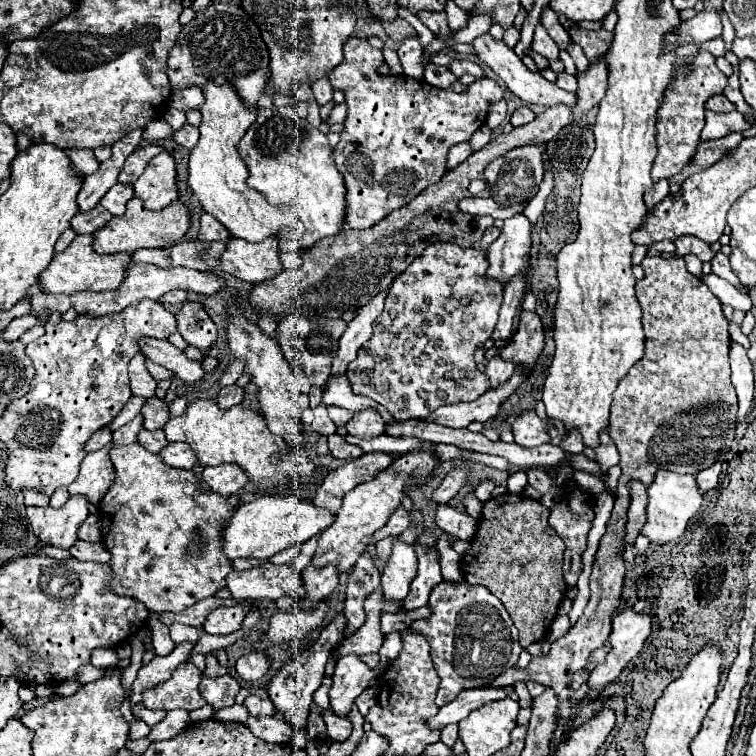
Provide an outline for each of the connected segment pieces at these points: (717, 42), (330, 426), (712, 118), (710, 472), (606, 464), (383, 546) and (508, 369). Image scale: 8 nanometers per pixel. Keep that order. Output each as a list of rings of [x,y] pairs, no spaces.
[[[717,37],[717,39],[711,39],[711,41],[703,43],[703,45],[701,45],[701,49],[705,49],[705,51],[713,53],[715,57],[719,57],[719,55],[725,55],[725,45],[723,45],[723,39],[721,39],[721,37]]]
[[[321,403],[321,405],[317,405],[315,409],[315,419],[313,419],[313,423],[311,423],[311,429],[315,431],[315,433],[319,433],[319,435],[333,435],[335,431],[337,431],[337,427],[335,427],[335,423],[329,419],[329,415],[327,415],[327,409],[325,409],[325,403]]]
[[[707,111],[701,139],[717,139],[733,131],[747,131],[751,127],[753,125],[739,111],[729,111],[729,113]]]
[[[717,461],[715,465],[711,465],[709,469],[703,469],[695,475],[695,481],[697,481],[697,487],[701,489],[701,493],[707,493],[709,489],[713,489],[719,481],[719,473],[721,473],[721,463]]]
[[[603,429],[603,431],[599,433],[599,439],[601,439],[601,443],[599,443],[599,447],[595,449],[595,453],[597,453],[597,461],[599,461],[601,469],[605,469],[605,471],[607,471],[611,465],[617,465],[619,455],[617,455],[615,443],[611,441],[611,437],[609,437],[607,429]]]
[[[385,537],[385,539],[381,539],[381,541],[377,543],[377,555],[379,555],[383,561],[387,561],[387,559],[391,557],[395,539],[397,539],[397,537]]]
[[[497,355],[491,357],[489,363],[485,365],[485,375],[489,377],[489,383],[493,387],[507,383],[513,377],[513,371],[515,371],[515,365],[511,361],[505,361],[505,359],[497,357]]]

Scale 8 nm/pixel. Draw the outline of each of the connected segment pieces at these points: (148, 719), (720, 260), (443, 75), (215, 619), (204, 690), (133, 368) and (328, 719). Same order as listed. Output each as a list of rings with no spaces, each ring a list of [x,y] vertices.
[[[143,703],[133,705],[131,711],[133,711],[133,715],[141,717],[149,727],[157,725],[157,721],[161,721],[161,717],[165,717],[165,709],[147,709],[147,707],[143,707]]]
[[[719,251],[719,253],[713,257],[711,265],[713,265],[713,273],[715,273],[715,275],[727,279],[729,283],[733,283],[735,287],[741,289],[741,285],[737,285],[737,277],[733,277],[733,271],[729,269],[729,259],[727,259],[727,255],[723,255],[723,253]]]
[[[429,63],[429,65],[425,67],[425,81],[431,83],[431,85],[435,85],[435,87],[447,89],[453,81],[457,81],[457,77],[453,77],[453,73],[451,73],[447,67]]]
[[[237,603],[233,607],[219,607],[211,611],[203,623],[203,631],[211,635],[227,635],[241,627],[245,615],[249,611],[247,603]]]
[[[227,673],[221,677],[203,677],[199,691],[209,705],[213,705],[215,709],[221,709],[221,707],[229,707],[235,703],[235,693],[239,691],[239,685]]]
[[[137,353],[129,361],[129,379],[131,379],[131,391],[133,395],[141,397],[153,397],[157,389],[157,381],[151,377],[151,373],[145,367],[145,355]]]
[[[325,709],[321,711],[321,717],[327,725],[327,733],[331,737],[331,741],[345,741],[351,733],[351,725],[349,725],[349,719],[347,717],[339,717],[333,713],[333,709]]]

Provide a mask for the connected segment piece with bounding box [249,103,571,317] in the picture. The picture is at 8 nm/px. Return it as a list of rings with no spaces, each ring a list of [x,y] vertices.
[[[559,103],[545,109],[531,123],[515,127],[511,133],[503,133],[487,143],[483,149],[475,151],[461,165],[447,171],[439,183],[423,189],[409,205],[389,213],[389,217],[381,219],[377,225],[355,231],[343,229],[337,237],[329,237],[329,241],[321,241],[315,249],[305,251],[303,265],[297,269],[283,269],[273,279],[259,283],[249,301],[259,313],[273,313],[275,317],[283,317],[285,313],[305,313],[305,317],[341,317],[345,311],[357,311],[367,305],[377,293],[387,291],[393,277],[407,269],[407,265],[419,257],[427,245],[437,241],[453,241],[461,247],[471,247],[477,241],[487,223],[481,223],[481,217],[469,217],[465,223],[465,213],[457,207],[463,197],[469,197],[467,185],[471,179],[483,179],[483,169],[493,159],[505,155],[521,145],[543,145],[551,141],[561,127],[569,123],[569,107]]]

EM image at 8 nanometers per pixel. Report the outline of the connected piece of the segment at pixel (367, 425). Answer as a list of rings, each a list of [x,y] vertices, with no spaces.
[[[365,409],[365,411],[355,413],[353,419],[345,425],[345,429],[349,435],[355,435],[361,439],[371,439],[371,437],[385,433],[385,423],[375,409]]]

